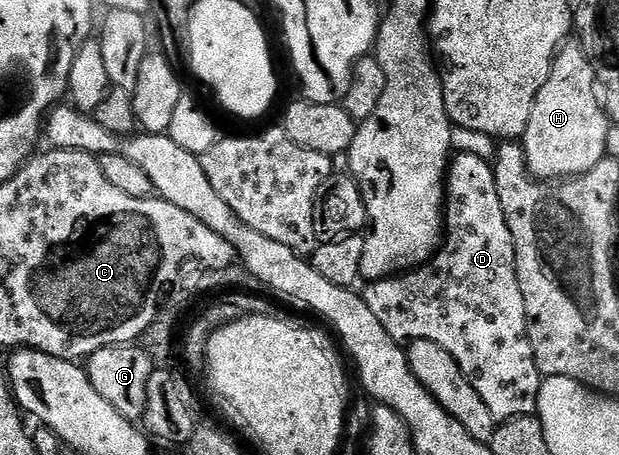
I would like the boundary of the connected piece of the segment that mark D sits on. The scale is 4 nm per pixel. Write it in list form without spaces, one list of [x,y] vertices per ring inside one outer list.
[[[456,154],[450,160],[447,178],[445,180],[445,238],[436,251],[435,256],[421,267],[414,267],[412,271],[404,271],[401,275],[392,275],[390,279],[376,279],[367,288],[362,288],[361,294],[365,305],[369,305],[377,321],[381,321],[385,333],[393,337],[400,345],[406,345],[413,341],[433,341],[441,345],[453,361],[465,373],[469,385],[477,389],[477,397],[485,401],[485,409],[493,413],[496,421],[512,419],[513,417],[525,417],[535,415],[539,410],[539,390],[544,381],[537,369],[537,361],[533,357],[533,345],[529,341],[527,332],[527,318],[525,317],[525,297],[521,297],[521,285],[517,281],[517,269],[515,268],[515,246],[513,245],[513,233],[509,233],[509,225],[505,225],[505,213],[501,209],[501,201],[497,198],[497,181],[495,180],[495,168],[488,160],[473,155]]]

